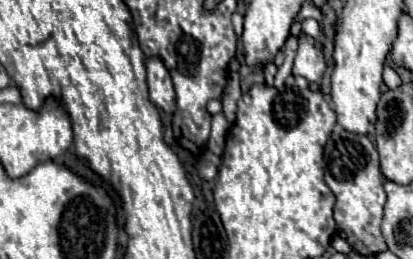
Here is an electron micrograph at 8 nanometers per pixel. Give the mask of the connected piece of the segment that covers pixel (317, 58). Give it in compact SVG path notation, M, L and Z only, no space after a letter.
M300 35L298 37L298 53L294 59L294 75L302 75L310 81L310 89L318 89L322 83L322 73L326 69L324 63L324 53L316 45L316 41L310 35Z

